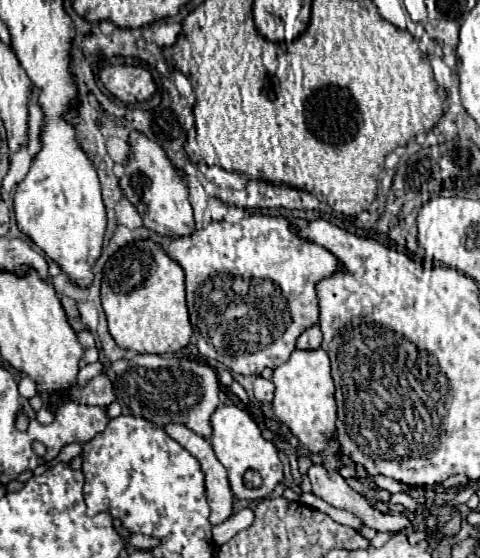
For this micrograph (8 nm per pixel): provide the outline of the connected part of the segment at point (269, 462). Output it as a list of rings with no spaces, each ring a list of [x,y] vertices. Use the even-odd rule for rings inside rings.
[[[228,403],[224,407],[218,407],[212,415],[212,449],[218,457],[218,461],[226,467],[228,471],[228,481],[232,487],[232,493],[240,499],[260,499],[268,493],[272,493],[272,489],[276,487],[276,483],[282,479],[282,463],[278,459],[278,451],[272,445],[272,441],[262,437],[262,431],[258,427],[258,423],[254,421],[254,417],[240,409],[234,403]],[[248,469],[254,469],[262,475],[262,485],[260,489],[250,489],[244,485],[244,473]]]

